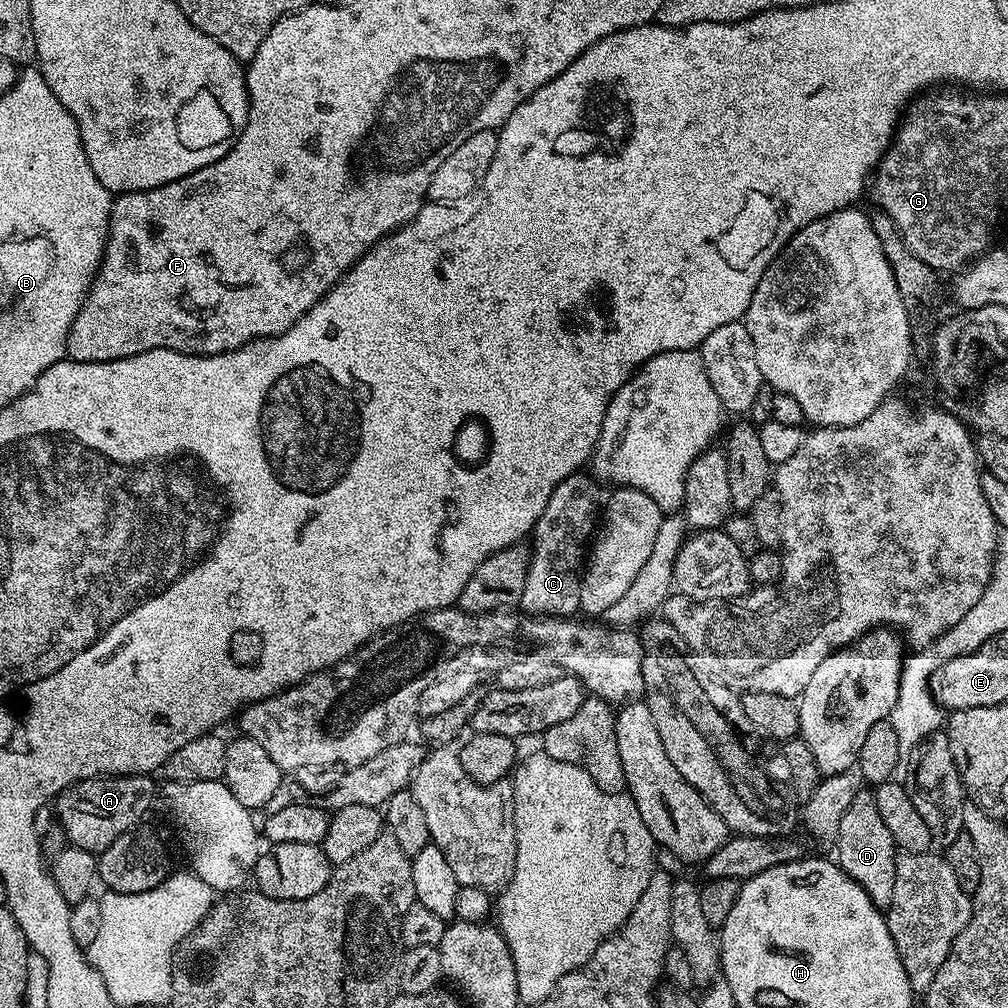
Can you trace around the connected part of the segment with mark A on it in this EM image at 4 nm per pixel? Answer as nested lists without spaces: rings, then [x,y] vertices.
[[[148,774],[138,776],[95,776],[65,788],[54,801],[55,819],[66,830],[66,838],[73,848],[95,854],[104,852],[122,834],[137,827],[157,799],[158,784]]]

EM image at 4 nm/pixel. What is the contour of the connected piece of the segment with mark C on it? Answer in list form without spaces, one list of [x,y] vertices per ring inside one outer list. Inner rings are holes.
[[[583,471],[575,472],[554,486],[546,502],[546,510],[542,510],[538,522],[531,530],[532,557],[525,589],[518,603],[527,615],[572,618],[580,612],[582,565],[586,560],[590,537],[598,524],[598,509],[602,504],[602,496],[600,500],[600,492],[596,489],[597,481],[591,475],[584,475]]]

